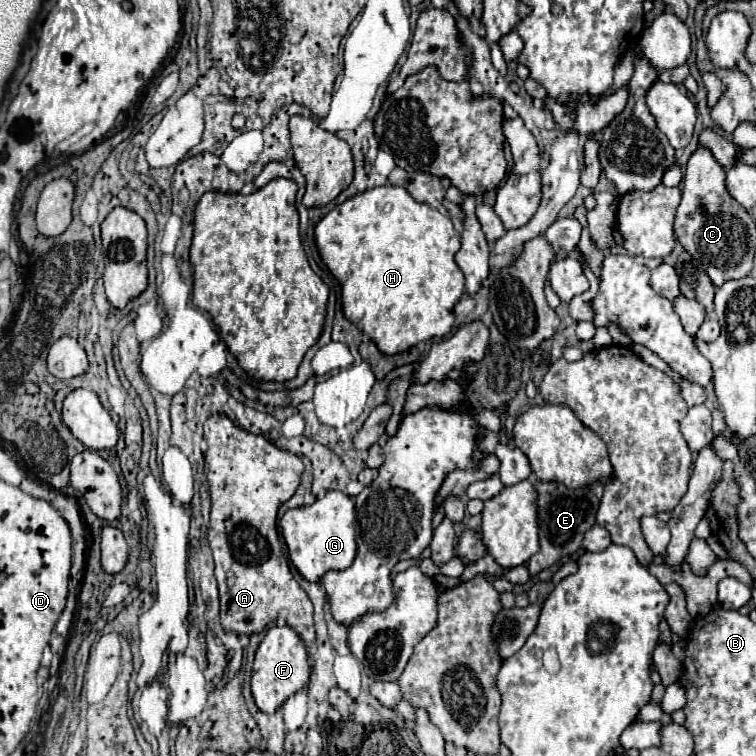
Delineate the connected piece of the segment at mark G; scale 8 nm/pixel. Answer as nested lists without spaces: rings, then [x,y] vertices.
[[[329,491],[309,507],[287,511],[281,519],[281,535],[287,543],[291,563],[307,581],[321,581],[329,569],[347,569],[357,551],[355,507],[351,497],[341,491]]]

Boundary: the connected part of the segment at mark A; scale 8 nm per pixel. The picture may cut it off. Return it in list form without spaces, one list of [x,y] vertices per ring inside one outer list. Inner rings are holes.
[[[213,415],[205,421],[205,441],[209,445],[205,453],[205,475],[209,481],[209,493],[213,501],[207,539],[215,557],[215,577],[219,583],[223,629],[227,633],[253,635],[263,631],[267,623],[281,619],[289,627],[293,627],[303,641],[313,643],[315,641],[313,605],[307,593],[293,579],[289,563],[281,553],[281,543],[275,527],[275,519],[281,503],[293,497],[295,489],[301,483],[301,475],[303,475],[301,459],[289,451],[277,449],[261,435],[243,431],[225,415]]]

